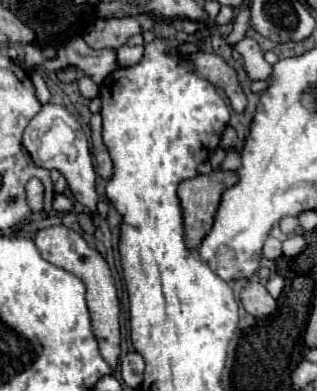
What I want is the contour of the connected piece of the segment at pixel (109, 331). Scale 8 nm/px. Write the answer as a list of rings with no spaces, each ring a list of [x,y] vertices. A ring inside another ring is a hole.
[[[66,225],[40,229],[36,233],[36,237],[34,237],[34,243],[36,243],[40,255],[48,263],[58,265],[58,267],[74,273],[86,285],[86,303],[88,303],[88,311],[90,311],[90,319],[92,319],[92,333],[94,333],[94,337],[98,341],[102,357],[110,363],[110,367],[116,367],[118,355],[120,355],[120,327],[118,327],[120,307],[118,307],[116,285],[114,285],[114,279],[112,279],[108,263],[74,229],[68,229]]]

